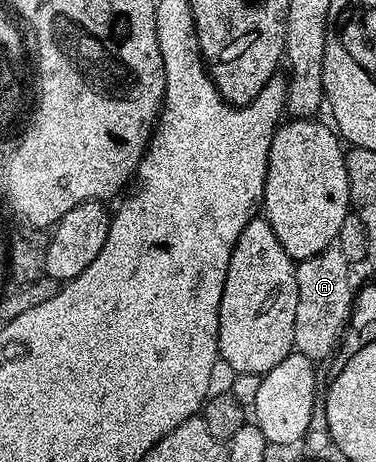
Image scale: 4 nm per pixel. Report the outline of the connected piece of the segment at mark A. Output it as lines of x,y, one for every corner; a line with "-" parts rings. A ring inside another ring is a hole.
335,246
297,263
298,314
294,314
294,348
314,362
327,361
335,353
348,327
354,299
351,271
348,259

